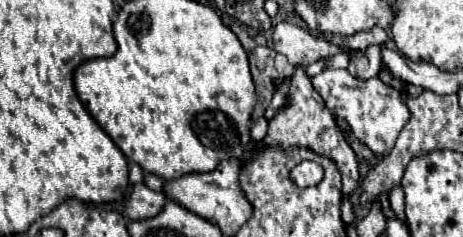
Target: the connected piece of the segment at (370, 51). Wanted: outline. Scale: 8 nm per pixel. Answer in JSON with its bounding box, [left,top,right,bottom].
[349,46,385,78]

